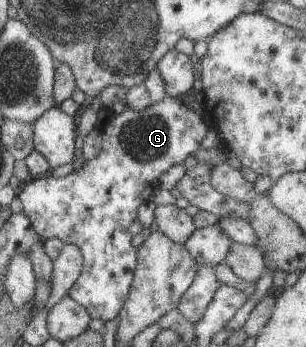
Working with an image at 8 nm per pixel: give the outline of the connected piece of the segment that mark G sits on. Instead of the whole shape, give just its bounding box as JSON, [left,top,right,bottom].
[17,97,212,321]

